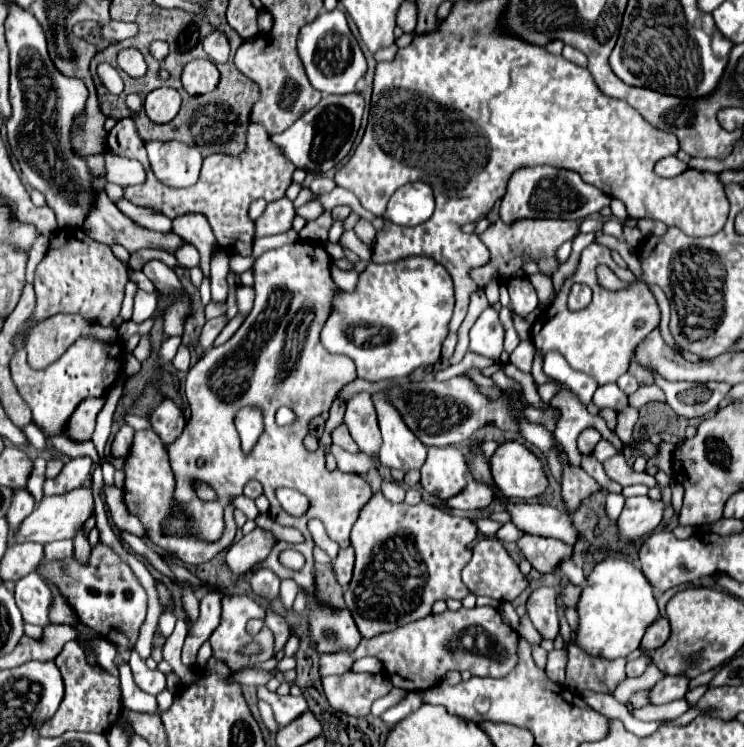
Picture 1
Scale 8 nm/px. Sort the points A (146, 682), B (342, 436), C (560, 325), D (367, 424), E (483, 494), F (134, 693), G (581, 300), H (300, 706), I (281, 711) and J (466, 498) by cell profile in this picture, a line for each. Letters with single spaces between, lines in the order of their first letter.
A
B
C
D
E J
F
G
H I

